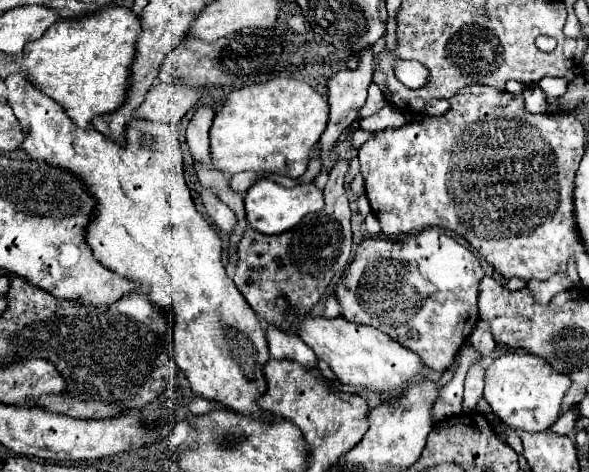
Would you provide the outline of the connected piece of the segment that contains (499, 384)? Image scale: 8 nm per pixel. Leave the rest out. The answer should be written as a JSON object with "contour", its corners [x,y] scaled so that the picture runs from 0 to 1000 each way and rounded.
{"contour":[[[861,746],[837,763],[827,780],[820,843],[830,852],[837,877],[844,877],[861,903],[885,907],[895,915],[922,915],[952,881],[956,839],[963,835],[969,809],[966,797],[939,784],[932,767],[919,754]]]}

